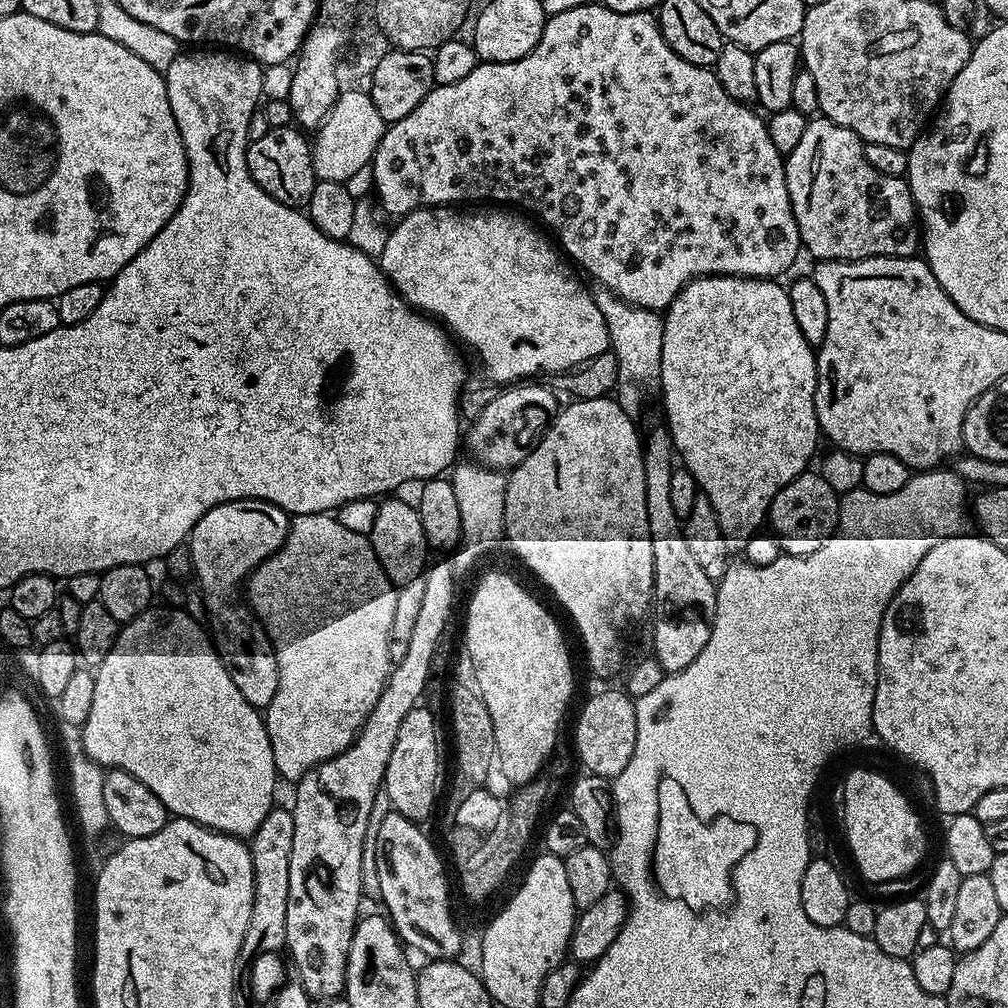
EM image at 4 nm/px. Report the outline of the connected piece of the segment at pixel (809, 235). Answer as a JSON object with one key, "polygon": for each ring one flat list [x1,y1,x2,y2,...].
{"polygon":[[827,118,808,120,806,134,784,162,786,190,790,194,790,206,794,222,798,226,800,243,805,253,821,260,865,260,875,256,917,255,922,244,922,232,918,227,918,213,912,191,904,176,878,174,870,162,866,162,865,141,854,130]]}

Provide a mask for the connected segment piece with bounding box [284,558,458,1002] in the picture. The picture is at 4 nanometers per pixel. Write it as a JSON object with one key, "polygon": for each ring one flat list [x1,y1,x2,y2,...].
{"polygon":[[444,558,444,560,438,561,437,564,435,562,429,563,426,571,423,573,423,578,426,582,426,591,424,597,422,597,422,607,420,607,418,618,414,625,414,634,410,634,410,646,406,650,406,658,402,658,402,662,395,665,392,673,388,675,388,683,385,684,382,694,374,706,374,710,369,714,368,723,356,733,355,740,353,740,350,747,342,755,322,762,317,768,312,768,305,774,303,779,295,785,296,801,290,804,290,811,294,818,294,846,290,850,290,890,288,891,288,901,286,902,286,938,284,939,284,943,286,945,286,952,292,955,292,964,296,967,297,974,300,975,299,987,313,1002,337,999,344,991,346,962,348,961,348,951,350,950,350,942,352,941,352,931,355,930,358,917,361,915,360,887,364,884,364,839,367,836,369,839,370,836,370,825,373,823,372,807,376,804,376,795,379,797,382,792,386,762,390,762,390,750,394,750,394,738,398,738,398,726,402,726,402,718,406,718,406,714,410,714,410,710,421,703,420,695,423,694,424,687,428,684,428,675,432,672,432,655,435,654,436,647,440,644,440,635,448,628,448,619,451,618,452,607,456,604,456,583,458,583,458,577,456,571,452,568,451,559]]}

